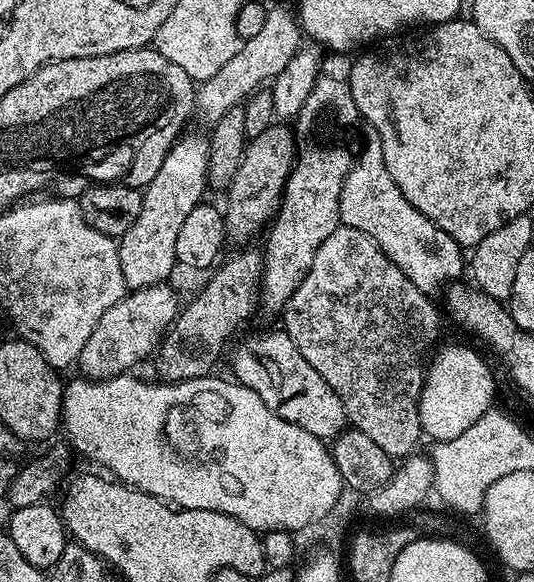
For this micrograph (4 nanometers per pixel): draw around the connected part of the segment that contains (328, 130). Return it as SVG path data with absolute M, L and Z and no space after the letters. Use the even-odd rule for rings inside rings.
M322 75L318 77L311 95L307 95L307 103L297 112L295 118L295 160L293 168L289 171L289 178L285 184L285 195L281 199L281 208L277 210L277 216L268 226L269 238L263 248L263 268L261 271L261 288L259 290L259 305L262 310L269 313L280 314L289 297L299 283L307 275L311 263L315 259L315 251L319 251L319 243L331 235L337 226L341 224L339 203L340 192L343 191L344 180L353 167L355 160L355 147L358 144L357 124L362 124L361 113L355 107L355 99L349 90L348 80Z

